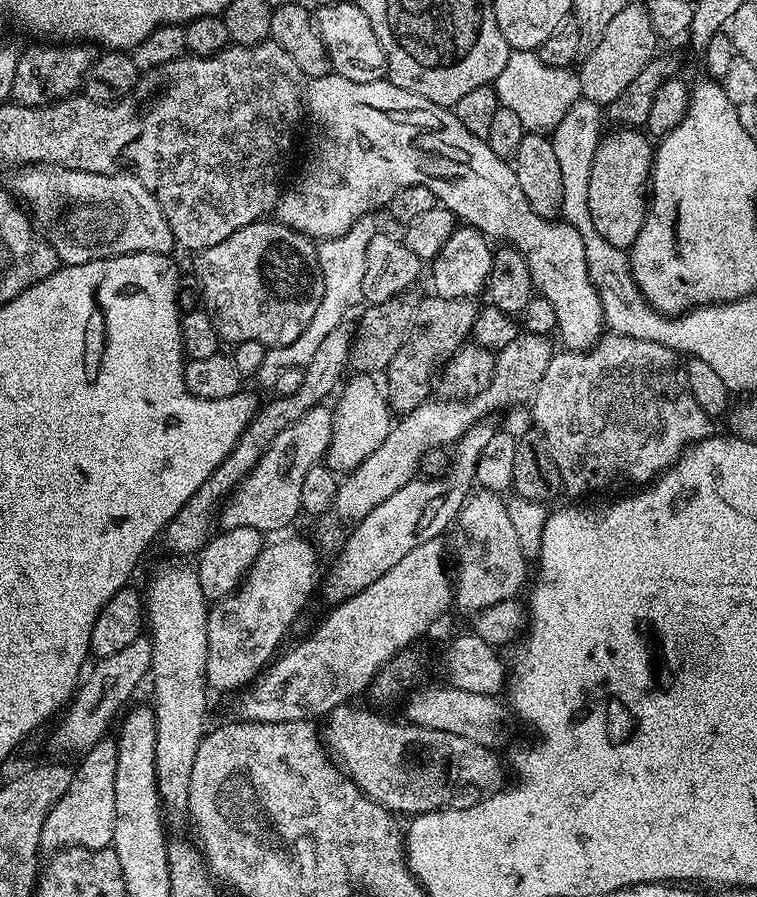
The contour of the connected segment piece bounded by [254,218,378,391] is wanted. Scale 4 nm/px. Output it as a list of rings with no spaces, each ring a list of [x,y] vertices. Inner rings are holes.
[[[368,218],[359,220],[354,222],[354,226],[350,226],[350,230],[346,230],[346,234],[317,243],[318,266],[324,279],[322,302],[318,302],[318,310],[315,312],[314,318],[310,318],[310,326],[306,326],[306,330],[302,330],[302,334],[298,334],[298,338],[294,338],[294,342],[290,342],[290,346],[267,349],[262,366],[254,377],[260,387],[271,391],[275,389],[278,374],[282,374],[282,370],[304,369],[310,362],[310,358],[314,358],[319,344],[328,337],[330,330],[334,330],[334,326],[345,323],[347,316],[344,315],[356,303],[364,300],[362,278],[366,274],[366,246],[370,246],[370,238],[378,231],[377,225],[372,225],[372,222]]]

